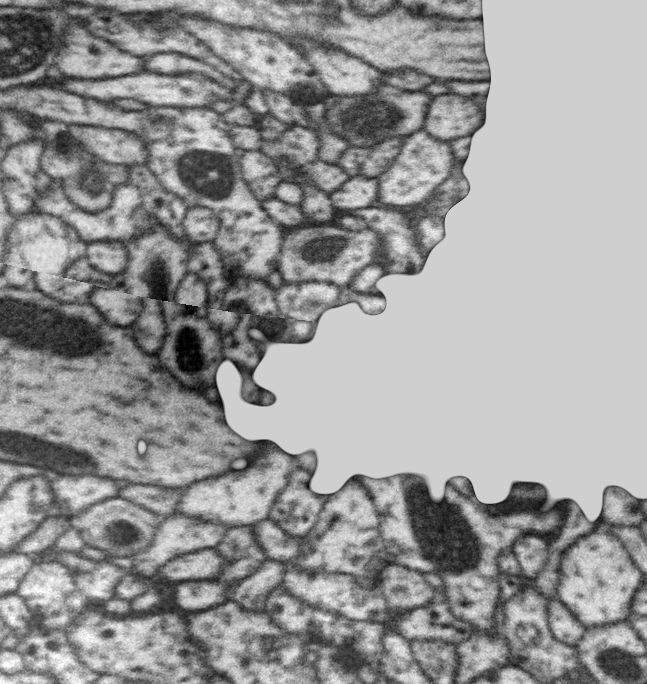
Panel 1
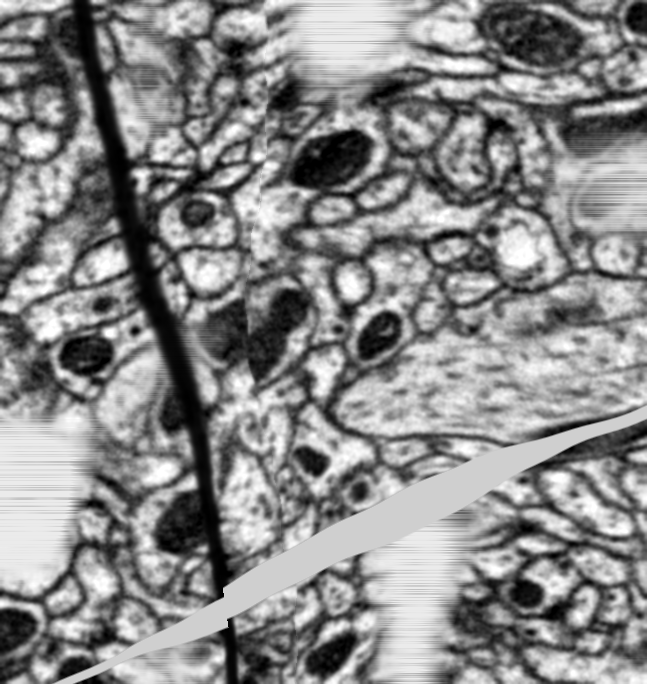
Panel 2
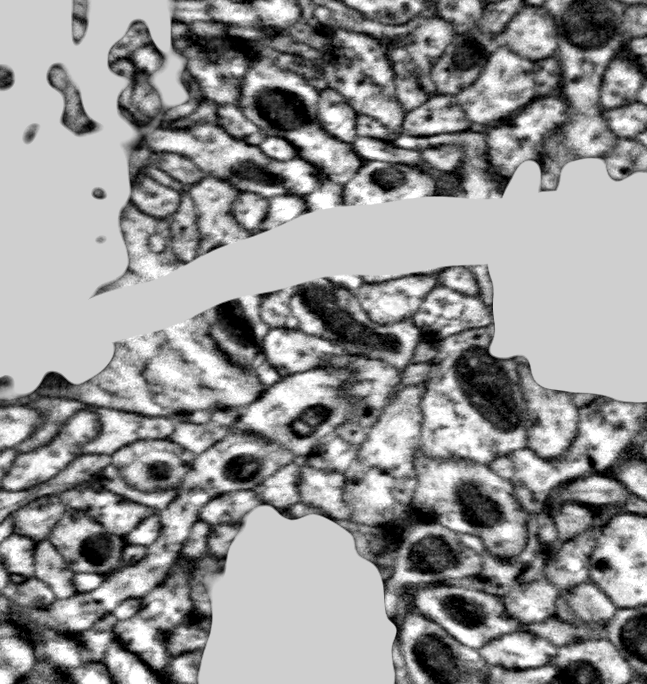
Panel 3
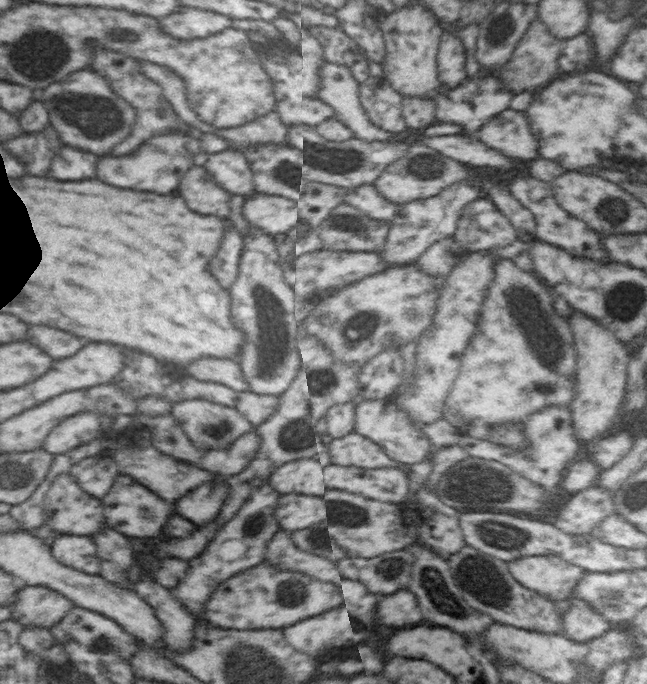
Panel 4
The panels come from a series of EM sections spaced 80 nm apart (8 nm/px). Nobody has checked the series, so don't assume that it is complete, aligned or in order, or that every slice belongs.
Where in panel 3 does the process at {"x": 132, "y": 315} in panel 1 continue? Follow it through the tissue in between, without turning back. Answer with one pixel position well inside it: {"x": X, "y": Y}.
{"x": 152, "y": 199}

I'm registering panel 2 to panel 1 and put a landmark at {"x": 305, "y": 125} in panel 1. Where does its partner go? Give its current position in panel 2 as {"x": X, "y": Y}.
{"x": 234, "y": 79}

